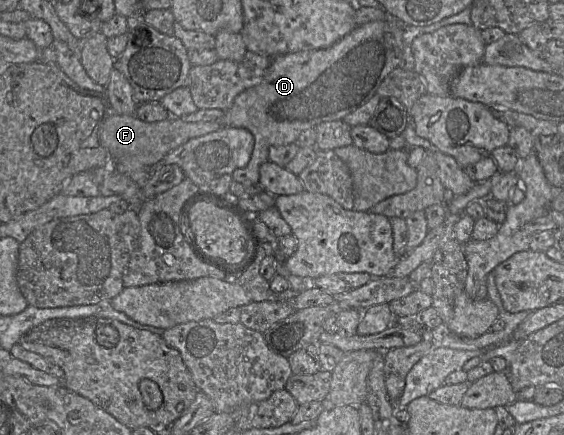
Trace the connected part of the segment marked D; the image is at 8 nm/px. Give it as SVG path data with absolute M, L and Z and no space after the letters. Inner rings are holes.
M381 20L358 25L328 48L302 50L272 59L271 65L263 74L262 82L240 93L225 115L216 120L224 127L247 129L254 136L249 163L246 167L235 170L231 175L232 180L243 185L258 184L259 168L268 161L269 147L294 143L301 132L323 122L343 120L346 115L367 103L376 94L386 76L399 67L405 46L405 30L398 21Z

